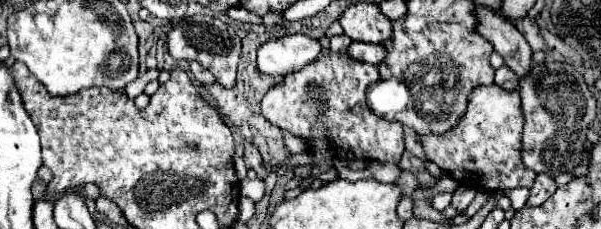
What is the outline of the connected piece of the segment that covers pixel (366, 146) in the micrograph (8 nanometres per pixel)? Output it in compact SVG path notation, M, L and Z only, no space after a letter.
M322 54L308 64L306 68L288 74L280 86L274 86L266 92L262 100L262 114L272 124L288 130L294 136L304 138L310 148L316 152L316 158L336 158L338 154L344 158L360 158L360 160L378 160L378 162L398 162L404 150L404 132L402 122L390 122L378 118L366 104L366 88L378 80L378 68L372 64L354 62L348 54Z

